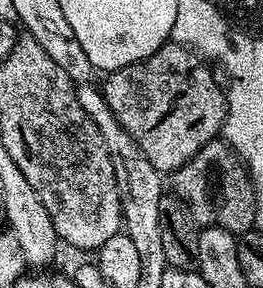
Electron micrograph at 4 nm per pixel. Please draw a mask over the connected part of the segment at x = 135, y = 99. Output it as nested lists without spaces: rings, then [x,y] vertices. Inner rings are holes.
[[[168,43],[162,45],[153,55],[141,59],[137,63],[129,63],[129,67],[110,70],[107,77],[101,81],[101,92],[113,115],[125,127],[125,131],[135,141],[135,145],[153,163],[153,167],[161,175],[174,174],[180,169],[201,147],[216,140],[223,128],[223,121],[227,117],[227,95],[224,86],[215,82],[211,74],[212,66],[200,57],[193,49],[186,45]]]

